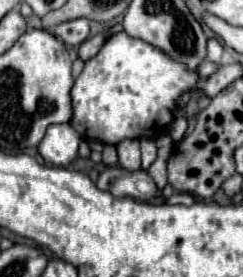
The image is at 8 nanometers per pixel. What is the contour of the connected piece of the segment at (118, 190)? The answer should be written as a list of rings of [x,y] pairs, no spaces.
[[[119,165],[105,167],[95,185],[119,199],[131,197],[135,201],[151,201],[157,193],[157,185],[147,171],[125,171]]]

